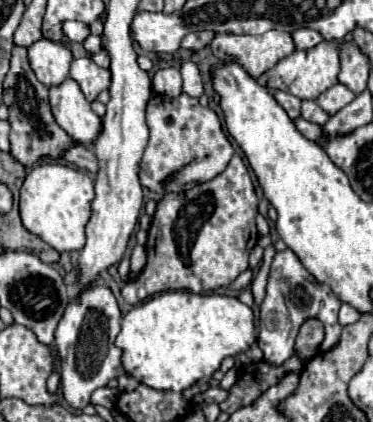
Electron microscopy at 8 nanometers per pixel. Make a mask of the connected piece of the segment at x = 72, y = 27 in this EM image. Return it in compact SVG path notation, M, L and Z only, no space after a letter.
M65 21L63 31L69 37L69 41L77 41L77 43L83 43L89 37L89 27L83 25L81 21Z

